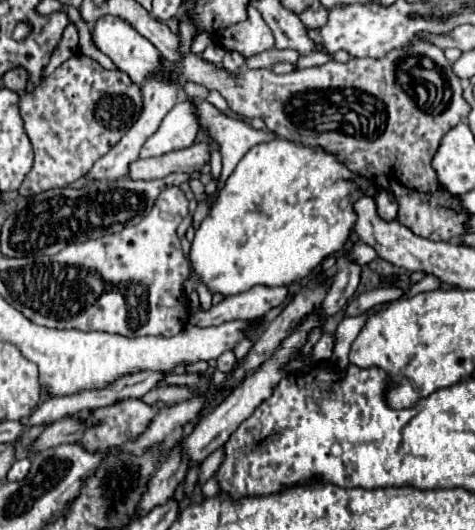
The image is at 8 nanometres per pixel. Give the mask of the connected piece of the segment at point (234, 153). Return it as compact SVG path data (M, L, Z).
M188 97L188 101L196 107L198 123L214 141L222 153L222 175L220 175L220 185L224 185L226 177L234 171L238 161L246 155L246 151L258 143L266 143L270 139L276 139L272 131L266 129L254 129L248 121L244 119L234 119L224 115L220 109L216 109L212 103L204 99L194 99Z

